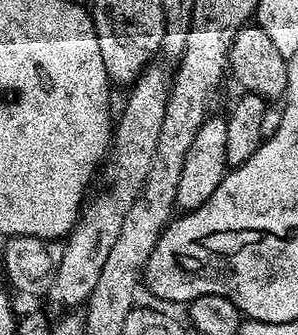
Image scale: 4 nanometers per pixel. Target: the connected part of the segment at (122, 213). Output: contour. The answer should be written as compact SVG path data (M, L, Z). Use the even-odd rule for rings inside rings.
M157 66L146 67L137 76L137 82L128 88L129 96L125 99L125 108L121 115L119 111L119 118L111 135L111 158L108 163L110 162L109 175L113 178L113 184L102 195L95 196L82 211L80 208L64 240L65 252L62 255L60 253L56 260L56 271L47 299L57 307L65 307L61 309L77 309L89 302L91 293L99 282L99 272L103 270L103 264L107 262L107 256L115 245L115 237L119 237L123 217L127 217L127 209L131 209L135 197L139 197L147 181L147 173L151 173L151 161L155 161L157 156L159 129L163 129L165 102L169 99L171 86L170 72Z

